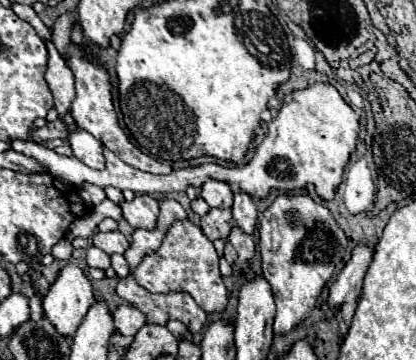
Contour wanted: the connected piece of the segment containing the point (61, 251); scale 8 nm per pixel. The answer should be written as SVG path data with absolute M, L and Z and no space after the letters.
M63 238L63 240L59 240L59 244L55 244L55 248L51 250L51 256L53 256L55 260L67 260L67 258L71 258L71 252L73 252L71 242L67 242L67 240Z

